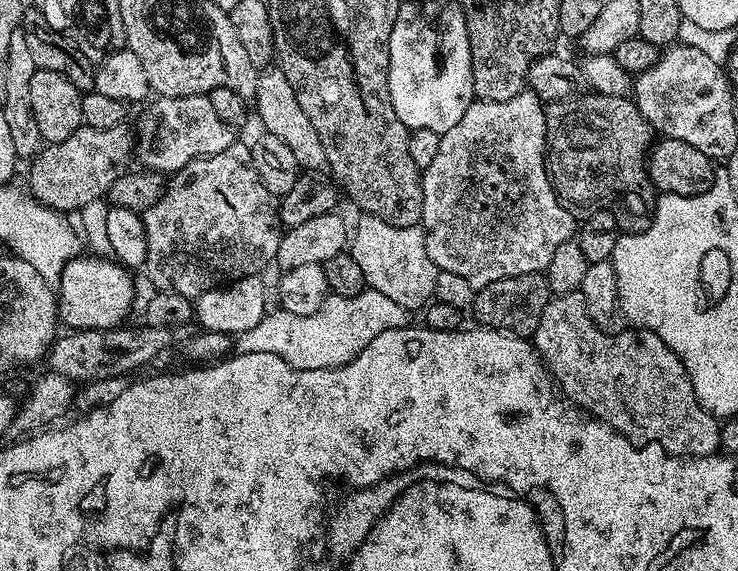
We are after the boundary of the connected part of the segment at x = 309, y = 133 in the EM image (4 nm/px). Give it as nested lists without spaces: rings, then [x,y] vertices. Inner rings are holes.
[[[279,66],[269,67],[259,73],[254,97],[254,112],[260,115],[261,129],[274,134],[274,138],[287,146],[298,158],[301,169],[308,174],[324,174],[328,172],[326,150],[322,146],[322,138],[318,138],[318,130],[314,130],[314,122],[302,110],[298,103],[298,94],[294,94],[294,86],[290,86],[290,78]]]

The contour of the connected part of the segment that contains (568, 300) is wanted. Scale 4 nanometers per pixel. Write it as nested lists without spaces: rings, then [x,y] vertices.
[[[578,291],[553,295],[548,301],[546,310],[542,310],[542,322],[538,322],[534,347],[551,379],[571,403],[620,432],[632,444],[644,446],[644,443],[656,443],[675,458],[714,456],[721,451],[721,421],[698,402],[694,386],[688,380],[686,366],[682,366],[678,354],[674,354],[674,350],[670,350],[670,346],[666,346],[658,334],[633,327],[618,334],[606,334],[598,330],[586,310],[586,298]]]

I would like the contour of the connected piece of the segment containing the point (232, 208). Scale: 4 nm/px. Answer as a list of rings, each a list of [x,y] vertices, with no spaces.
[[[247,143],[226,146],[222,154],[198,158],[171,173],[162,198],[142,213],[146,226],[146,275],[157,290],[173,292],[189,298],[206,290],[231,284],[247,276],[260,276],[263,268],[275,261],[282,235],[278,198],[262,186],[258,170],[254,170],[252,150]]]

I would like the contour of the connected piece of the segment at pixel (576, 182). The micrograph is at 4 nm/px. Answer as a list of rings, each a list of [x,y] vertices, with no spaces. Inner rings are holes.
[[[581,94],[575,98],[549,103],[546,108],[546,126],[548,127],[548,150],[546,153],[548,177],[552,179],[552,189],[556,191],[563,203],[576,210],[584,208],[583,210],[588,212],[612,212],[621,225],[628,230],[639,230],[649,223],[650,217],[658,208],[658,191],[648,177],[648,154],[654,144],[654,129],[646,122],[646,118],[642,118],[642,114],[628,96]]]

